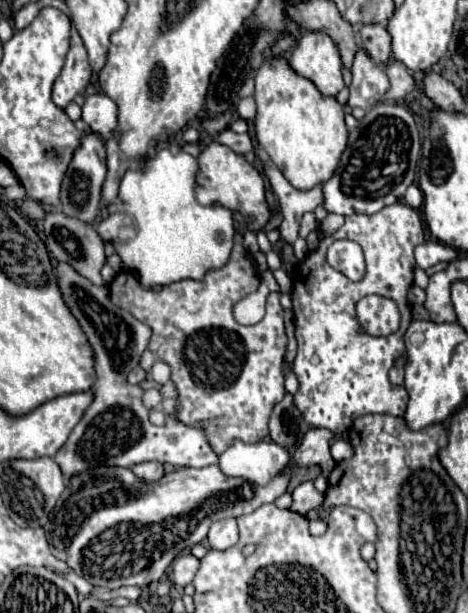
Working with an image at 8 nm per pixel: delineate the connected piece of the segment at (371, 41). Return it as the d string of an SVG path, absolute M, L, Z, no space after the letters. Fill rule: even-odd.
M372 23L372 25L360 25L360 41L362 47L370 53L370 57L376 63L386 63L390 59L392 47L390 47L390 35L386 31L386 27Z

